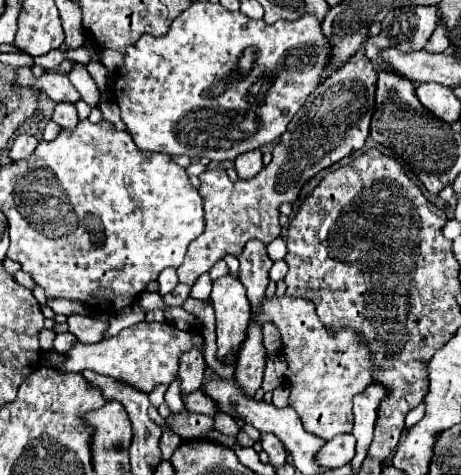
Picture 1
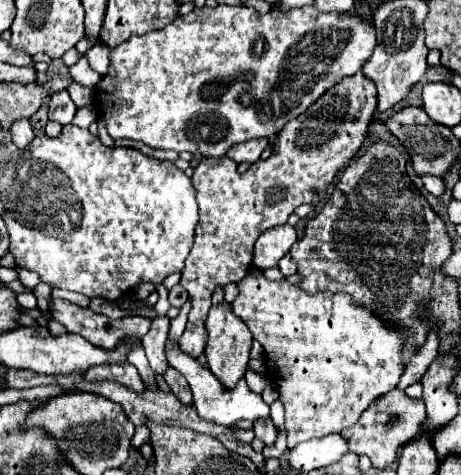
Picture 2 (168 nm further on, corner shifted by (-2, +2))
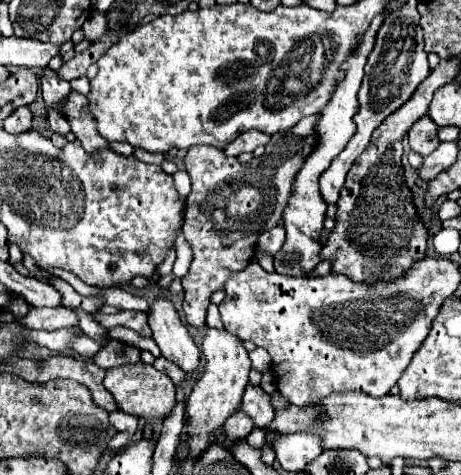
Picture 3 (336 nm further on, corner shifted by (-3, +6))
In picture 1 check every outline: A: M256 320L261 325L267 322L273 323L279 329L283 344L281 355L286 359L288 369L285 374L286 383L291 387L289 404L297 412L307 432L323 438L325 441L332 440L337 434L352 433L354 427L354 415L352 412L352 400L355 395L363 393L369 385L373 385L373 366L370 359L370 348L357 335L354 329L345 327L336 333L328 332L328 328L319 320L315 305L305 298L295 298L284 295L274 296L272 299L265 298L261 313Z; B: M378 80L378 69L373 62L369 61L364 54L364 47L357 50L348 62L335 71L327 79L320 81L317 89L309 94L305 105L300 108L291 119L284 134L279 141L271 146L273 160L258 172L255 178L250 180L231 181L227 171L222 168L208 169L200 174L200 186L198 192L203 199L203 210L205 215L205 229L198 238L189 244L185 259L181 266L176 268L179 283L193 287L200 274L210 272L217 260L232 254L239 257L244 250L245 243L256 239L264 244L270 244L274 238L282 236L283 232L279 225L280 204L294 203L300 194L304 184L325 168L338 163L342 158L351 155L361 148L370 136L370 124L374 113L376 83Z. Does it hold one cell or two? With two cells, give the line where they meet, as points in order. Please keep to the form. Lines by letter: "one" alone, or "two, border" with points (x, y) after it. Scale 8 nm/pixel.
A: one
B: one

